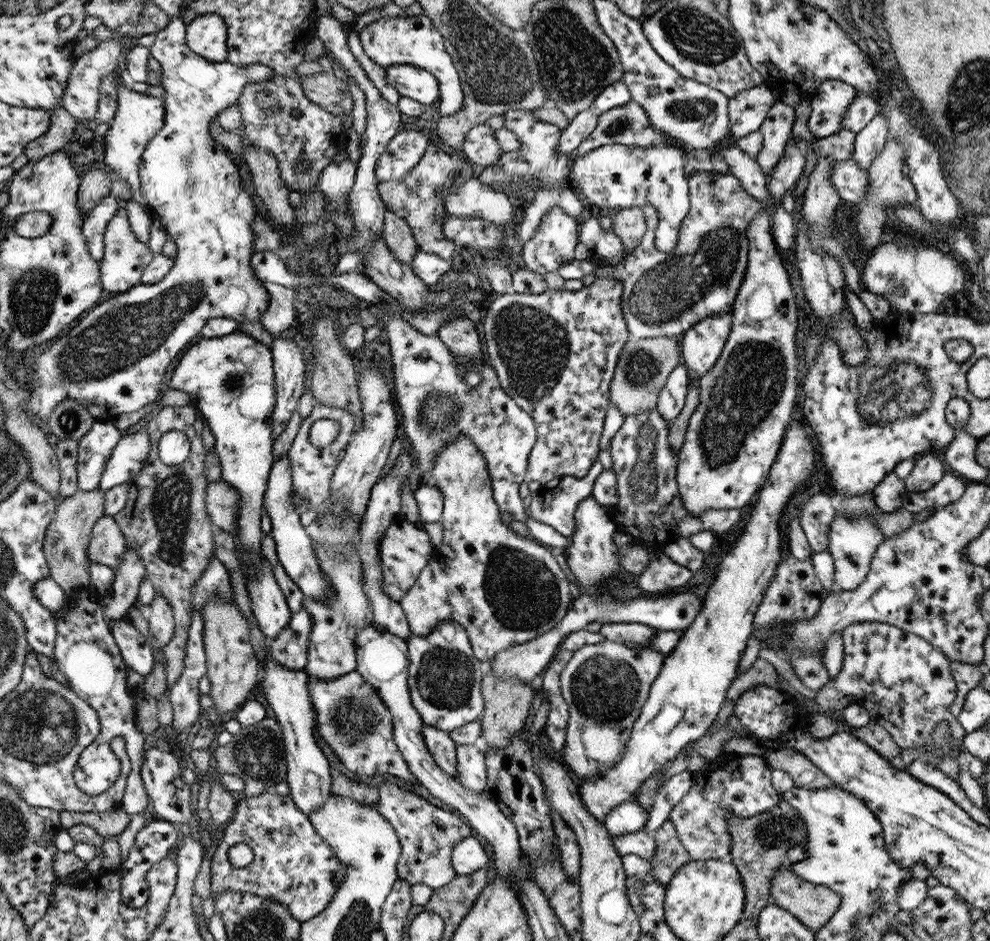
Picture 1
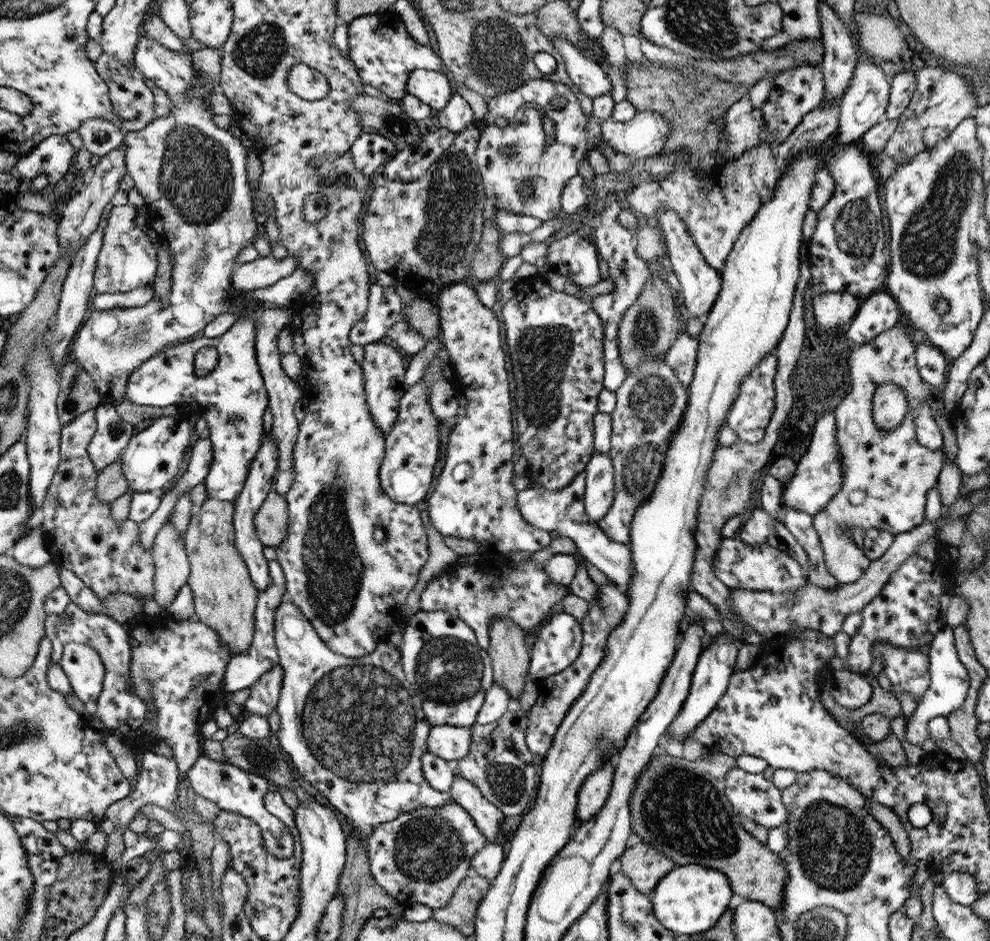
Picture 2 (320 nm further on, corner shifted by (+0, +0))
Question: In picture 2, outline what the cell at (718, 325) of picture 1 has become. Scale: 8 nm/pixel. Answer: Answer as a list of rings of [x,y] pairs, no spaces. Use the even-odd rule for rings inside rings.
[[[664,209],[656,213],[653,223],[657,224],[663,231],[672,270],[674,270],[674,274],[676,274],[682,287],[684,306],[692,317],[702,318],[707,316],[711,307],[714,306],[716,298],[718,298],[721,290],[721,274],[706,264],[703,254],[700,254],[700,250],[692,242],[692,236],[686,230],[686,224],[680,220],[680,215],[676,210]]]

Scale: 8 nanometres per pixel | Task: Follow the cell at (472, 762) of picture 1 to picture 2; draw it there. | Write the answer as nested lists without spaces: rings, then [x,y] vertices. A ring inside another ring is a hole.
[[[431,726],[427,741],[427,751],[451,763],[468,756],[472,746],[469,728],[457,726]]]

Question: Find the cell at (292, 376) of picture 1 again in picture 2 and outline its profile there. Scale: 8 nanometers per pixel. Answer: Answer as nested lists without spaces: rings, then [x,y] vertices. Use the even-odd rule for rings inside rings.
[[[266,427],[264,430],[264,441],[259,450],[259,454],[257,454],[257,457],[251,465],[247,482],[245,482],[245,488],[239,494],[237,500],[233,502],[233,506],[235,507],[235,545],[247,563],[254,585],[260,591],[270,588],[272,578],[270,575],[270,562],[266,560],[262,553],[264,545],[257,534],[255,517],[260,507],[266,502],[267,494],[274,488],[274,480],[279,466],[279,450],[277,449],[276,438],[273,436],[272,430],[267,430]]]

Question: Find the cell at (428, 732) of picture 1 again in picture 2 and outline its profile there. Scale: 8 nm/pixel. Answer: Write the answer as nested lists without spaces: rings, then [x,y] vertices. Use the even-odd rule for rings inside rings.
[[[454,774],[449,793],[451,800],[457,802],[472,816],[486,841],[496,843],[500,828],[504,824],[505,814],[495,804],[486,800],[476,786],[460,775]]]

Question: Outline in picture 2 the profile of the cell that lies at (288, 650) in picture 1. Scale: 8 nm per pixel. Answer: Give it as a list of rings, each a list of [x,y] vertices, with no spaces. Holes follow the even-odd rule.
[[[277,664],[255,682],[249,698],[243,705],[250,715],[260,715],[267,718],[277,708],[282,679],[282,667],[281,664]]]

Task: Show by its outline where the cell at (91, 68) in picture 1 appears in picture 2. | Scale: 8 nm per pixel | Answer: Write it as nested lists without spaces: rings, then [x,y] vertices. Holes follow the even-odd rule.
[[[100,116],[89,118],[77,131],[82,137],[83,146],[92,155],[104,156],[123,144],[125,139],[124,132],[115,128],[111,122]]]

